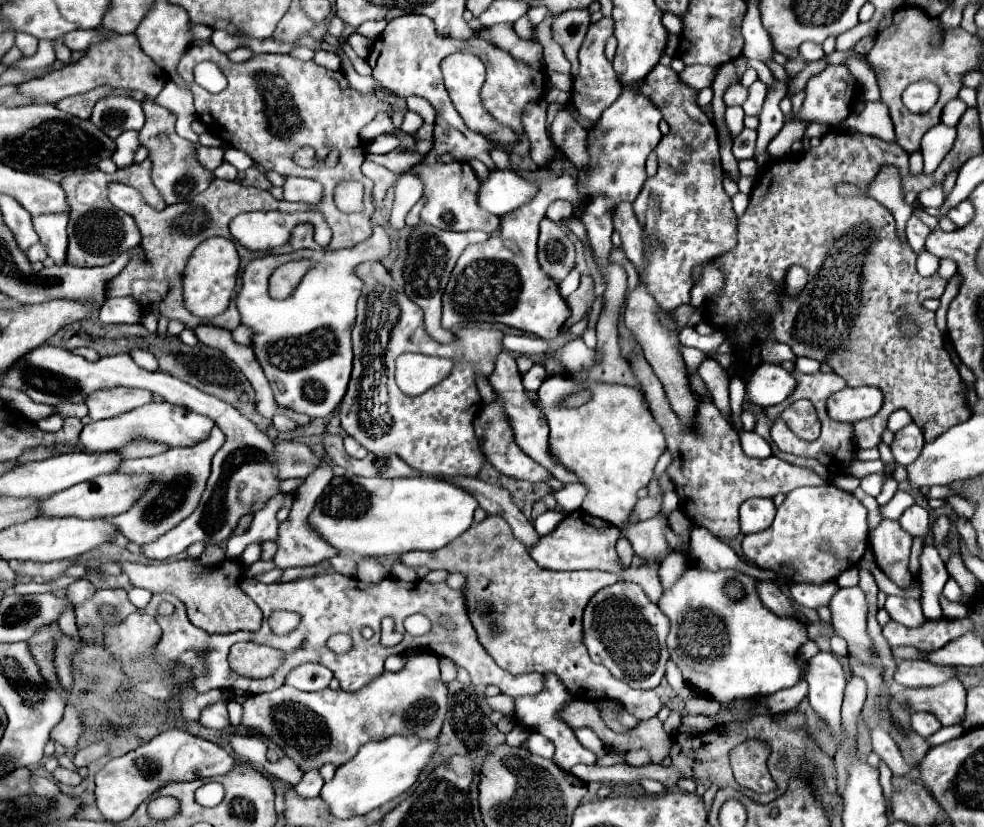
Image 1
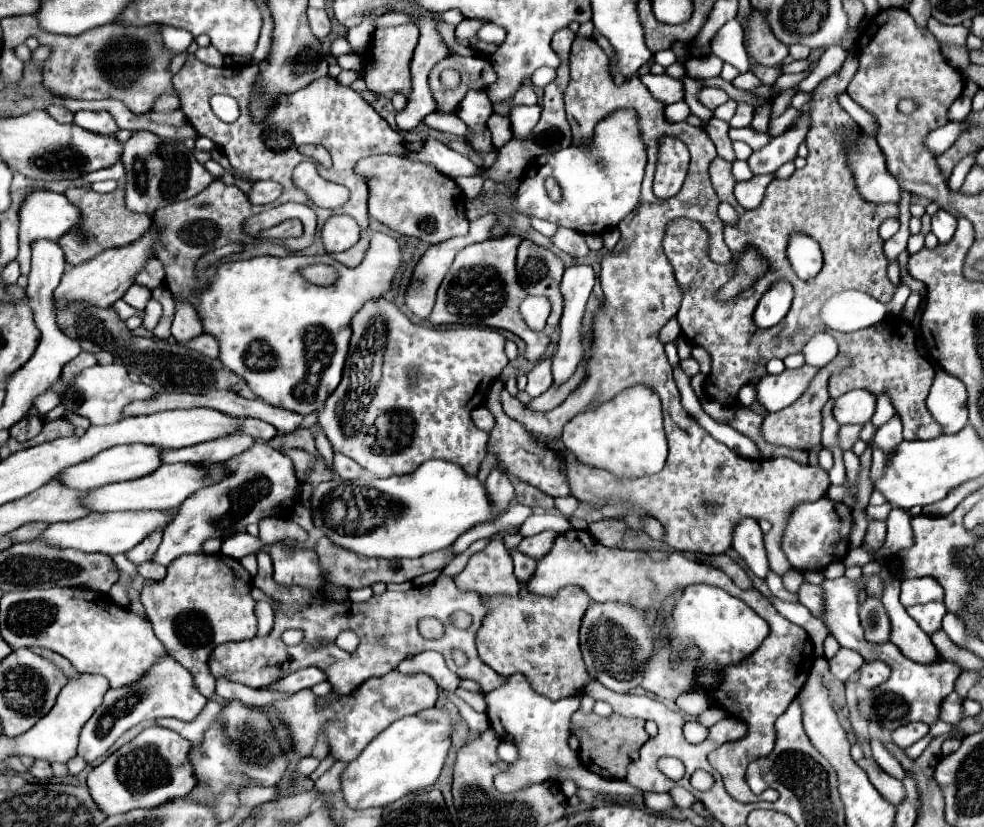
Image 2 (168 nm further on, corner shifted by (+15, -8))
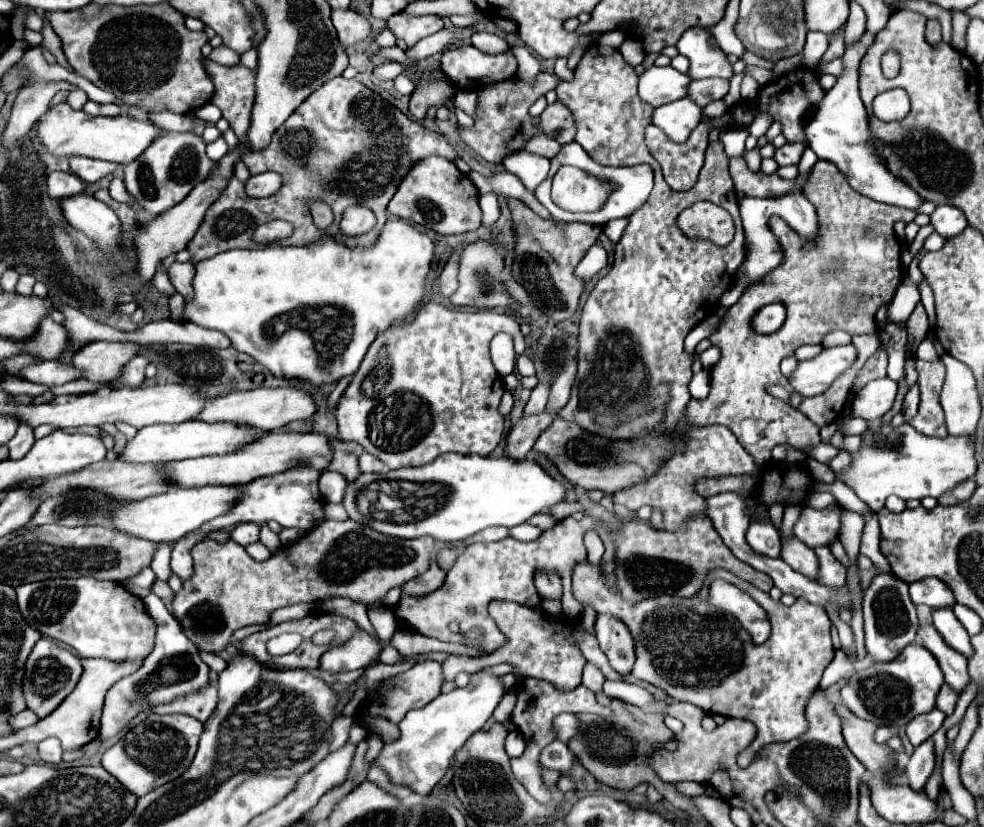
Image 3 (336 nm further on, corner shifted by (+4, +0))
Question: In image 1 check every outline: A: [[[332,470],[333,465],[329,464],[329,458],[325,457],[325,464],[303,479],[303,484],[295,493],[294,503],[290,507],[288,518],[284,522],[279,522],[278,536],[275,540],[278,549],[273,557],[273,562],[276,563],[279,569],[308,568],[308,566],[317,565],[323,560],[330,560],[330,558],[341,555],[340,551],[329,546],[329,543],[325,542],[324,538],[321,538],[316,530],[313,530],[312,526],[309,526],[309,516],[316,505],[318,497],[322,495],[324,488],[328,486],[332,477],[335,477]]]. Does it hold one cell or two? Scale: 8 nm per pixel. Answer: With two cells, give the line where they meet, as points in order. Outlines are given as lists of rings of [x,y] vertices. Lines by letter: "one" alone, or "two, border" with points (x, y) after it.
A: one

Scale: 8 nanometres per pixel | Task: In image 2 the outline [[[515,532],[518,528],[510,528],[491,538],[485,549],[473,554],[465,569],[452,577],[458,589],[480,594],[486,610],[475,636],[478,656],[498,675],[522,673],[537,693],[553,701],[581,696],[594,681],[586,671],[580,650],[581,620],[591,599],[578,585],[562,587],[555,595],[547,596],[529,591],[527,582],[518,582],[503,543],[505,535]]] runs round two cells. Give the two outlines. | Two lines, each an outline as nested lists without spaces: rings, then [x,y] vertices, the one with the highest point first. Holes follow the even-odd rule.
[[[518,528],[505,530],[503,534],[496,535],[494,539],[491,538],[483,551],[473,554],[465,569],[452,577],[456,587],[462,591],[476,591],[477,594],[512,594],[519,592],[519,582],[514,575],[513,562],[503,543],[505,535],[515,534],[515,532],[518,532]]]
[[[519,582],[519,588],[519,592],[512,594],[480,594],[486,610],[475,636],[481,662],[498,675],[522,673],[537,693],[553,701],[585,694],[586,687],[594,681],[594,677],[586,671],[580,650],[581,620],[591,602],[587,591],[578,585],[568,585],[557,590],[555,595],[547,596],[529,591],[527,582]]]

